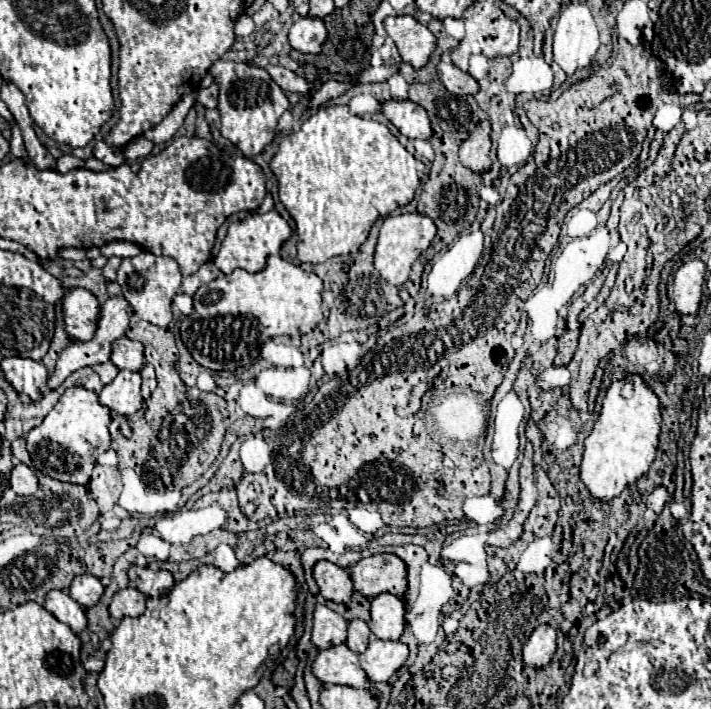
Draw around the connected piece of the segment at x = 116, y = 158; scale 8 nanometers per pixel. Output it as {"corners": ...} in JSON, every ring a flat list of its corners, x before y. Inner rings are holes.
{"corners":[[98,139,98,141,96,141,96,147,94,147,94,157,100,159,104,165,118,167,118,165,122,163,122,149,110,147,110,145,106,145,102,139]]}

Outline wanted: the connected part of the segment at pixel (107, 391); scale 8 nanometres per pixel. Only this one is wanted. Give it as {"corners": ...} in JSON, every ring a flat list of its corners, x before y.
{"corners":[[120,371,116,379,100,391,100,403,118,415,134,415,142,405,140,373]]}

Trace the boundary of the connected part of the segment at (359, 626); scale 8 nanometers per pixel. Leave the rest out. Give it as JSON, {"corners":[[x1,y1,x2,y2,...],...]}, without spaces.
{"corners":[[352,619,348,623,346,645,356,653,364,653,368,647,368,639,370,639,370,627,362,619]]}

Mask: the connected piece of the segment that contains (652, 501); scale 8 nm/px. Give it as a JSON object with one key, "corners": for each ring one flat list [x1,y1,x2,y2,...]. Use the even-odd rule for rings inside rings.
{"corners":[[656,487,650,495,648,495,648,501,646,501,646,507,648,509,652,509,654,513,662,513,662,509,664,509,664,505,670,501,670,493,668,493,668,489,666,487]]}

